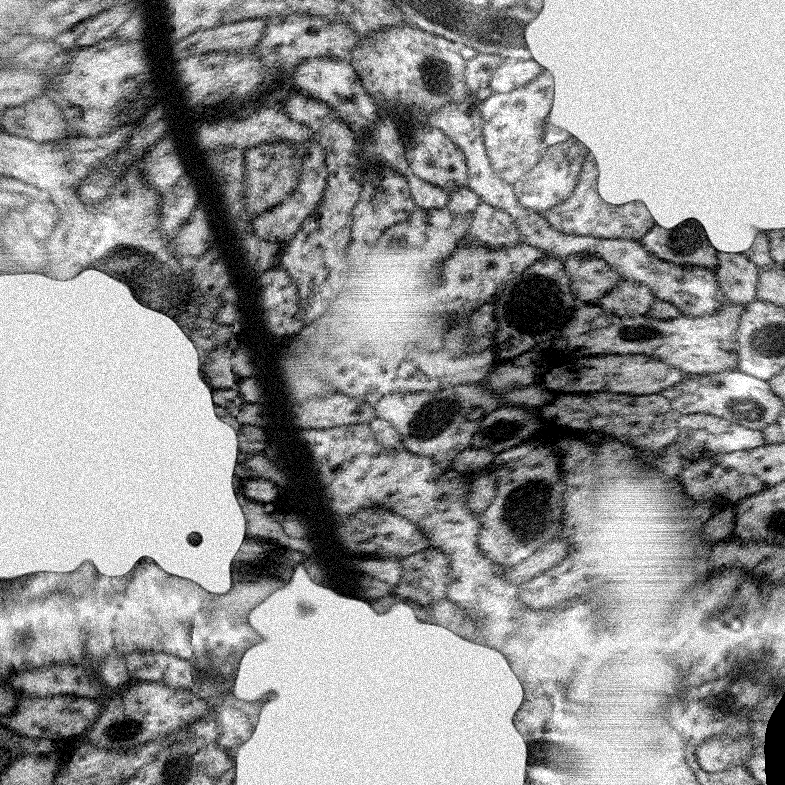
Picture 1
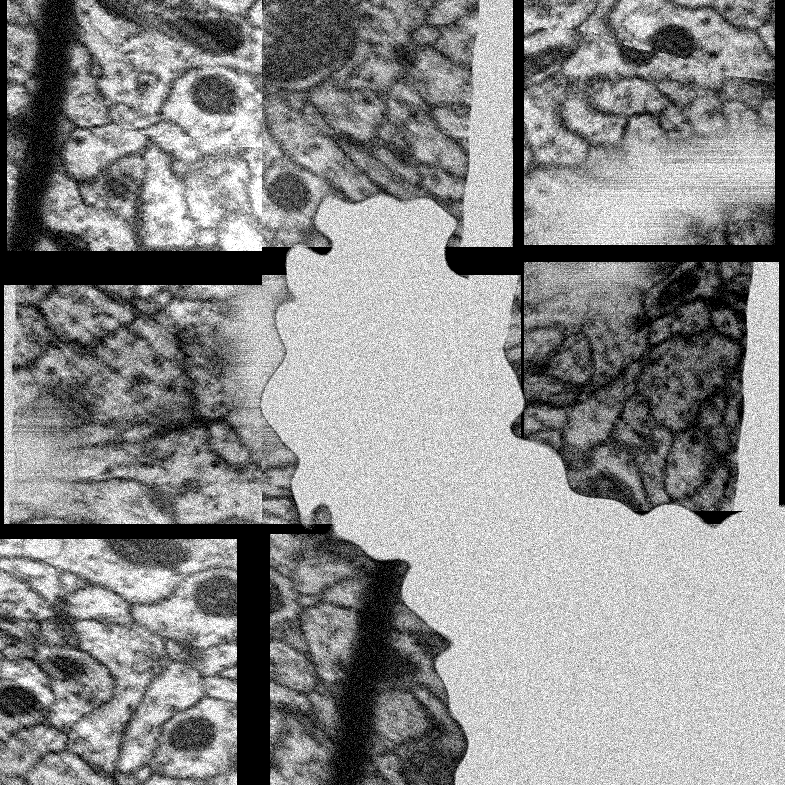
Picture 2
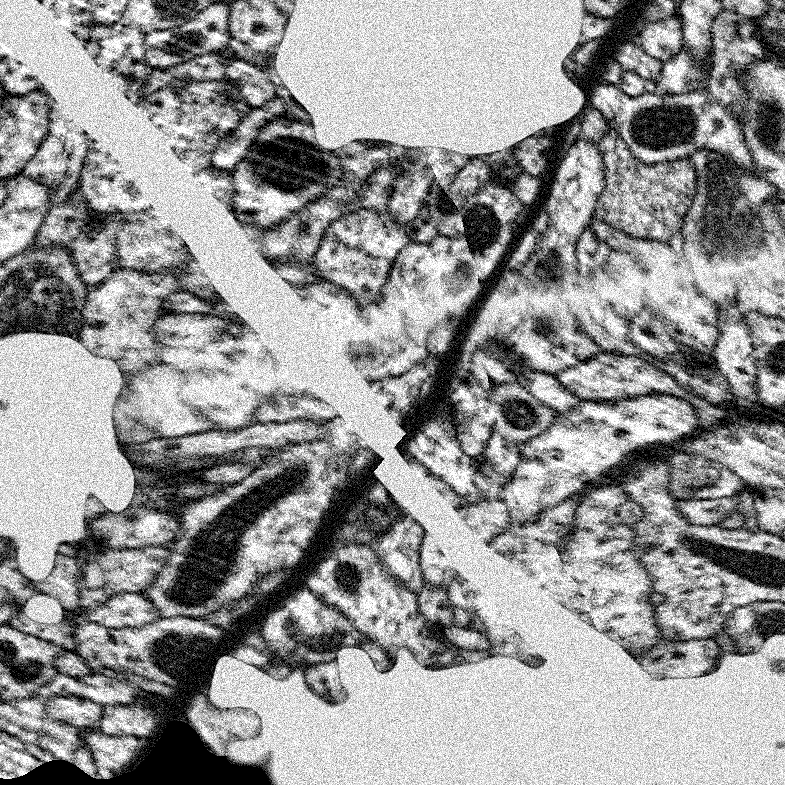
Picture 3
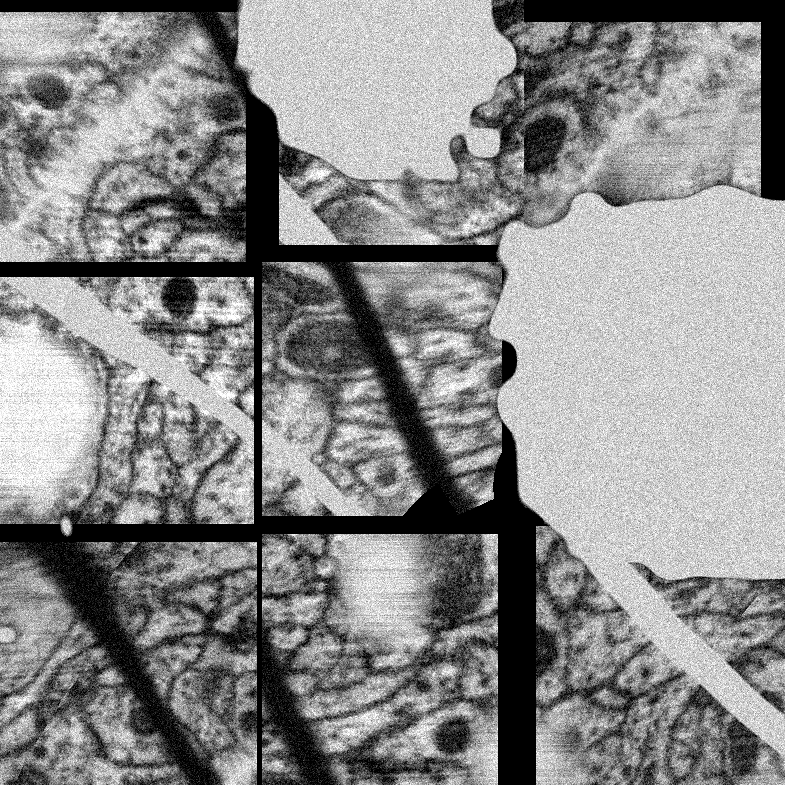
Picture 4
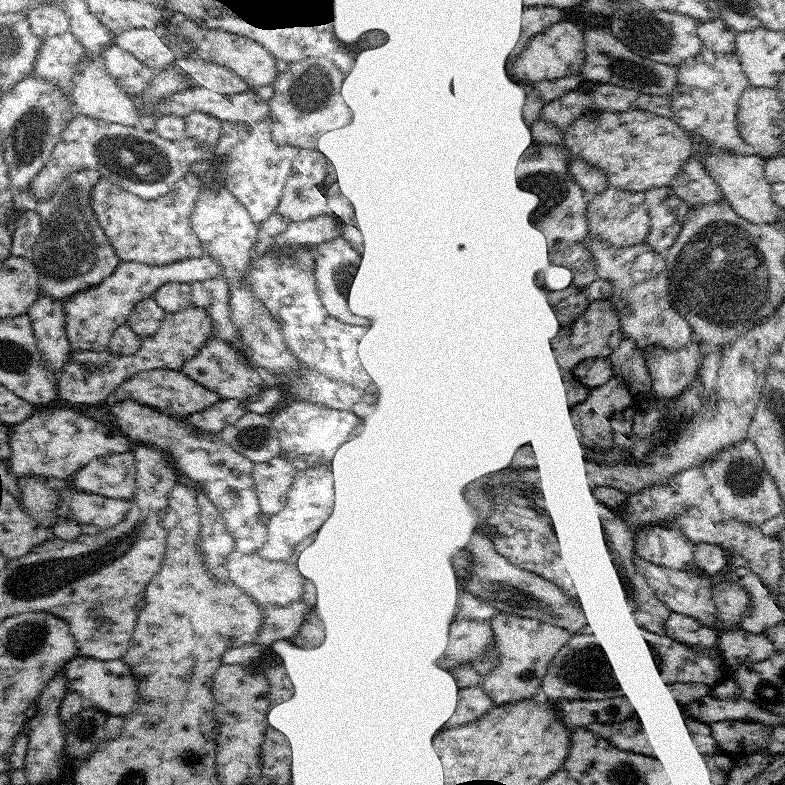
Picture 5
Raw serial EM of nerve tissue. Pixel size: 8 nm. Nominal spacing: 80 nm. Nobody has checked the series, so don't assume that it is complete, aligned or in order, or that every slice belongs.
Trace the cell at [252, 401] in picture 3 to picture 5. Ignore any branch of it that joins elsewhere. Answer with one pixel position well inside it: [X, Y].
[591, 426]

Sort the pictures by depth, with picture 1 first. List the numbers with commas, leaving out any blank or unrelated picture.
1, 4, 2, 5, 3

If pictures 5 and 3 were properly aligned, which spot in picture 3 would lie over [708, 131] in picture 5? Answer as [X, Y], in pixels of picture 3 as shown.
[72, 141]

